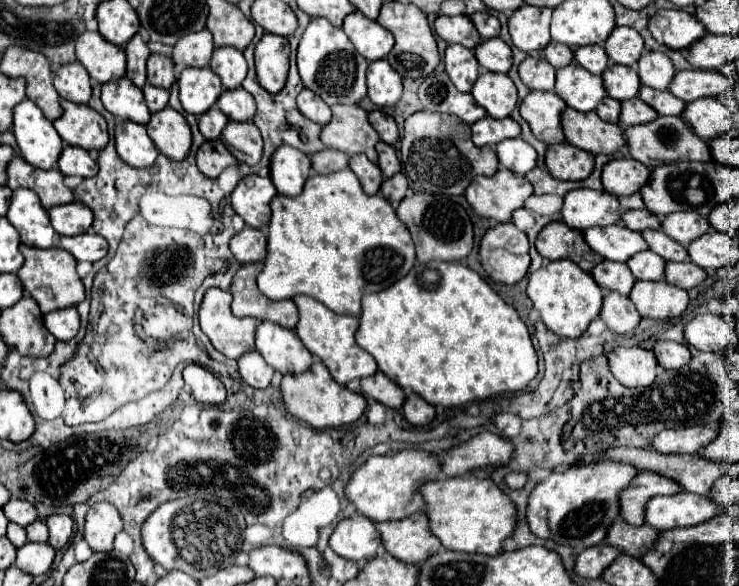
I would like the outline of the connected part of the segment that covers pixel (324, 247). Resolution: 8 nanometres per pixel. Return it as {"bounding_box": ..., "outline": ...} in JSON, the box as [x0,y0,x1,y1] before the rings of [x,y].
{"bounding_box":[257,169,415,315],"outline":[[[351,169],[309,177],[301,195],[277,195],[271,211],[267,257],[257,285],[273,301],[309,295],[339,315],[359,315],[365,293],[391,287],[415,263],[411,233],[391,203],[383,195],[367,195]]]}

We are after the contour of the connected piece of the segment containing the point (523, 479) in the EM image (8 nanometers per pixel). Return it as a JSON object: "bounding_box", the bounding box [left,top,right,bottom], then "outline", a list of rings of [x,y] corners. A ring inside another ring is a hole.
{"bounding_box":[503,473,527,489],"outline":[[[507,473],[503,481],[509,489],[521,489],[527,483],[527,475],[525,473]]]}

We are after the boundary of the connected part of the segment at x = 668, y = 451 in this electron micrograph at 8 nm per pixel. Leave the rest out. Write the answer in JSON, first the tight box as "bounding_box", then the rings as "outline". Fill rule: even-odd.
{"bounding_box":[651,425,719,455],"outline":[[[701,425],[695,427],[683,427],[683,429],[671,429],[661,431],[651,441],[651,449],[659,451],[663,455],[695,455],[699,453],[707,443],[711,443],[719,433],[717,429],[707,429]]]}

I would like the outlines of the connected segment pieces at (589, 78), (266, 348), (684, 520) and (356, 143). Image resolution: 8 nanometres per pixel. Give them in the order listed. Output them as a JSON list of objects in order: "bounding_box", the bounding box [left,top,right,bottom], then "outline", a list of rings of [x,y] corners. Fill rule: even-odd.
[{"bounding_box":[555,65,607,111],"outline":[[[567,65],[557,71],[555,93],[577,111],[595,109],[607,95],[603,79],[599,75],[591,75],[579,65]]]},{"bounding_box":[257,321,313,373],"outline":[[[271,321],[257,325],[257,351],[279,373],[303,373],[311,367],[313,357],[293,329]]]},{"bounding_box":[645,493,721,531],"outline":[[[675,493],[671,497],[653,497],[645,507],[645,523],[665,531],[673,527],[699,525],[721,513],[711,501],[695,493]]]},{"bounding_box":[321,105,377,163],"outline":[[[335,105],[333,119],[323,127],[321,141],[329,149],[337,149],[351,155],[365,153],[373,163],[377,161],[375,143],[377,131],[367,121],[367,113],[359,105]]]}]

